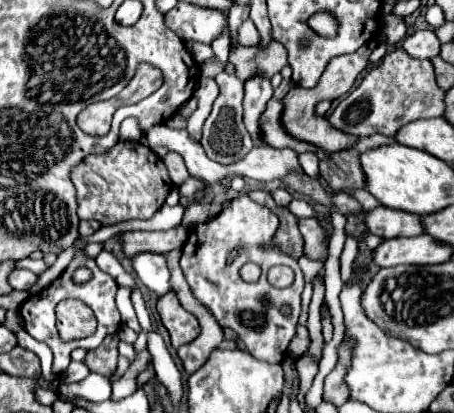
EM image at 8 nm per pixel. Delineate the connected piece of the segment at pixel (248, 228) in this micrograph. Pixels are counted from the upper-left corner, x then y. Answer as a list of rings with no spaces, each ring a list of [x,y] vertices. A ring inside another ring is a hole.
[[[240,193],[232,199],[232,205],[220,215],[212,217],[206,223],[200,223],[190,233],[184,249],[180,267],[184,277],[198,301],[202,301],[224,327],[230,327],[244,341],[244,347],[256,357],[268,363],[280,363],[286,355],[290,339],[296,335],[298,315],[300,315],[300,295],[304,289],[304,273],[298,267],[298,261],[286,255],[278,245],[274,245],[274,233],[278,229],[278,217],[264,205],[254,203],[246,193]],[[242,247],[242,255],[228,263],[228,251]],[[244,263],[258,263],[262,275],[258,283],[246,283],[240,277],[240,267]],[[274,265],[290,265],[296,273],[296,281],[286,289],[276,289],[266,281],[266,273]],[[288,303],[292,315],[284,317],[280,307]]]

